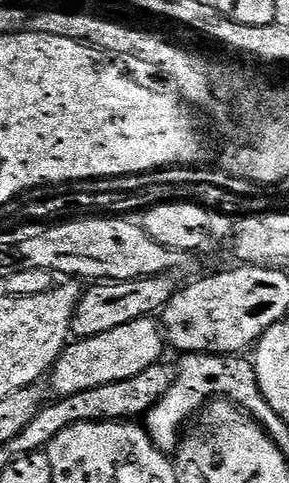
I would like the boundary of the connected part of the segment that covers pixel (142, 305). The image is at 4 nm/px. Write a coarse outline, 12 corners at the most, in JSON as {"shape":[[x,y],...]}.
{"shape":[[172,275],[89,284],[76,305],[87,339],[159,314]]}

